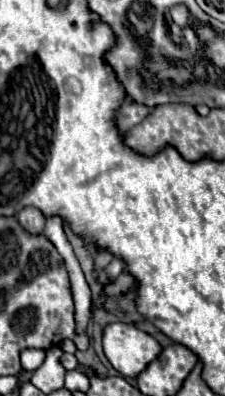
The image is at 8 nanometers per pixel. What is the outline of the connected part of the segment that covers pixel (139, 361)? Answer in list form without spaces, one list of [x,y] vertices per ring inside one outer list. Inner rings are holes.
[[[109,323],[103,329],[103,351],[123,377],[137,377],[161,353],[161,345],[135,325]]]

